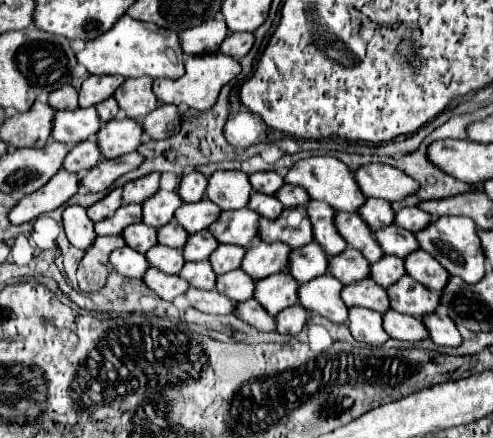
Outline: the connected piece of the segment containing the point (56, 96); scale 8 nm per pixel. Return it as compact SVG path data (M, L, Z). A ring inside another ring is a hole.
M63 85L49 93L49 105L53 109L77 109L77 89L73 85Z

